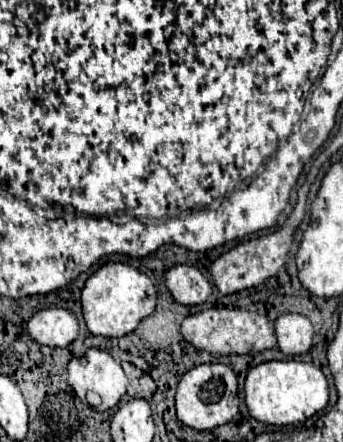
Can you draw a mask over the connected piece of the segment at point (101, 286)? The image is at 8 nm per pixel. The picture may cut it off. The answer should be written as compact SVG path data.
M107 262L87 278L81 290L83 320L91 334L119 338L131 334L137 328L137 324L155 310L155 298L157 298L155 284L143 272L129 264Z

